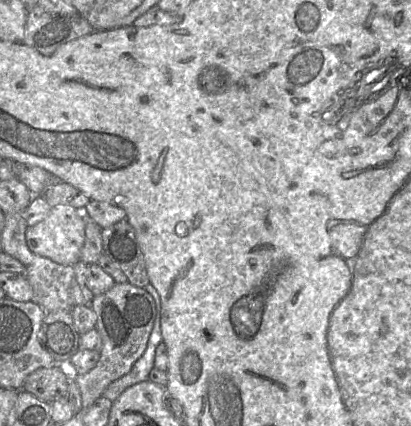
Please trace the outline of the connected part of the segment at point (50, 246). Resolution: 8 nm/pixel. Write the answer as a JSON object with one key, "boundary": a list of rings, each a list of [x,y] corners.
{"boundary":[[[66,205],[53,207],[42,221],[28,227],[26,243],[29,249],[62,265],[76,264],[81,260],[81,250],[85,241],[86,215],[81,211],[83,210]]]}

